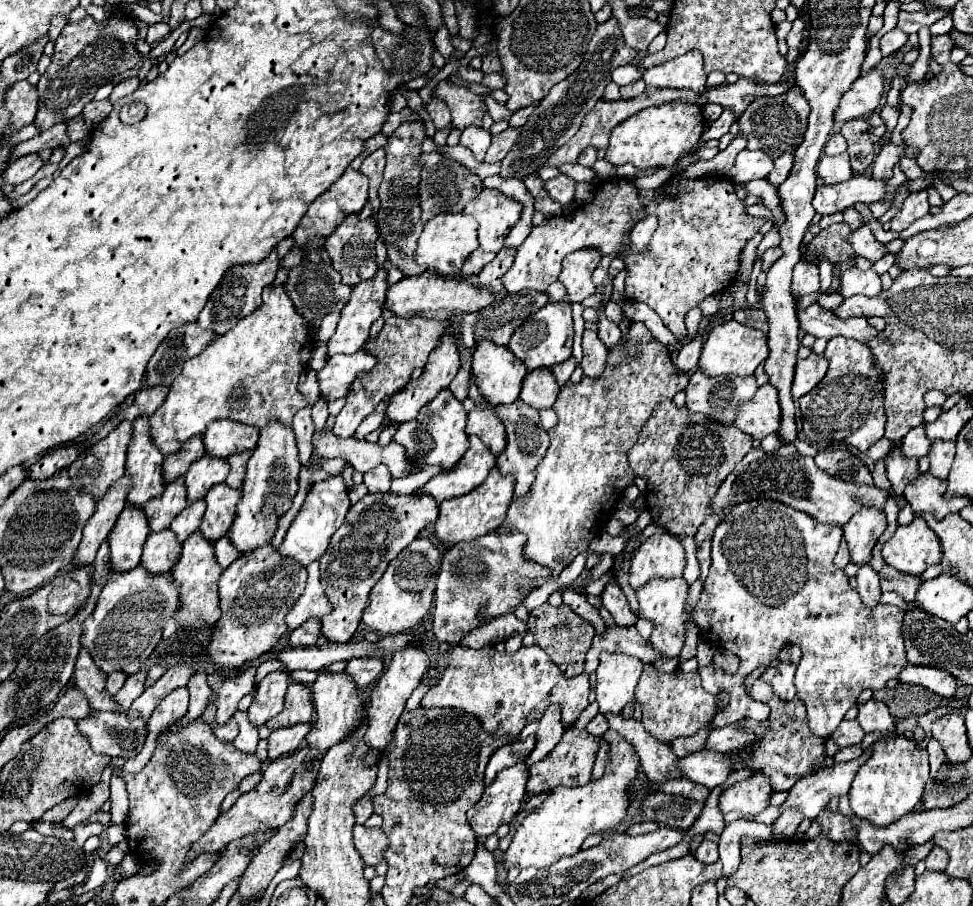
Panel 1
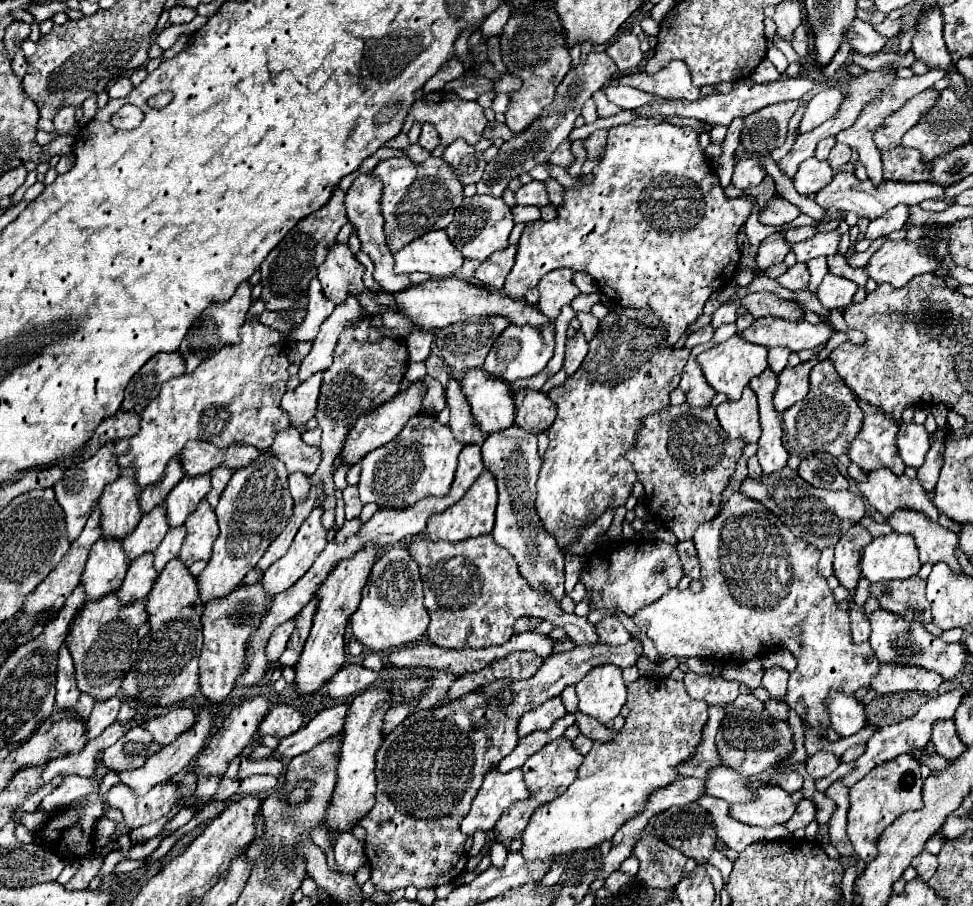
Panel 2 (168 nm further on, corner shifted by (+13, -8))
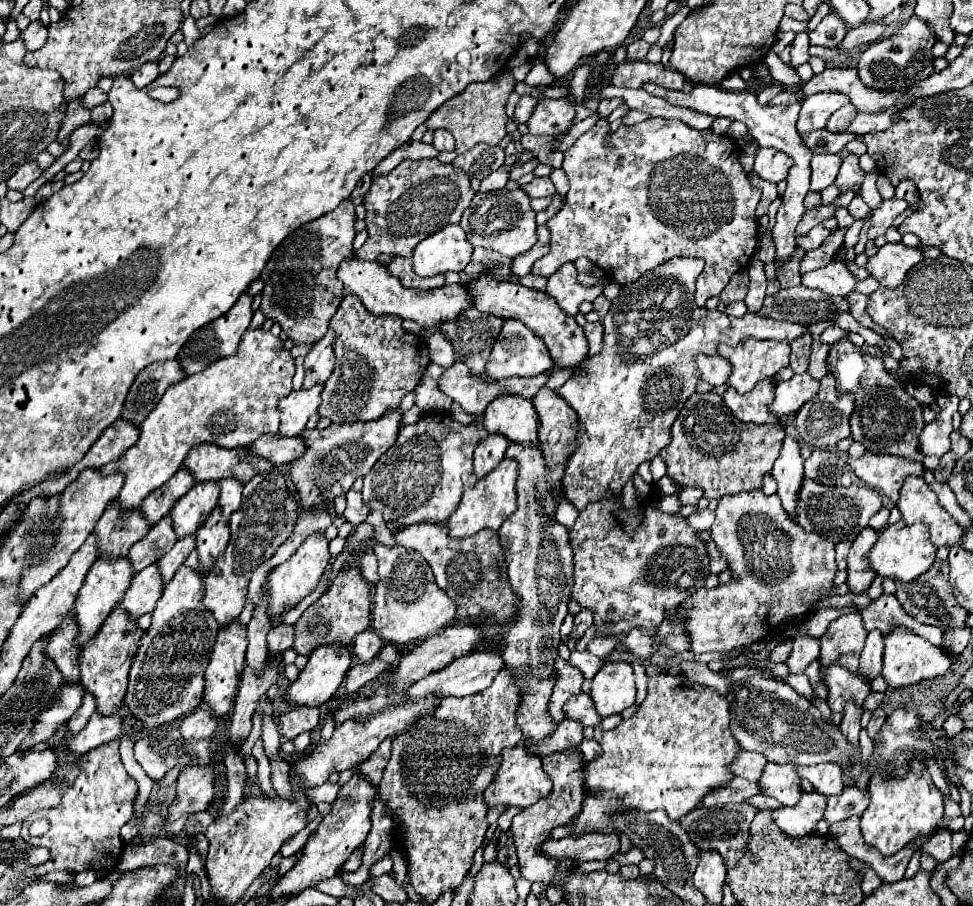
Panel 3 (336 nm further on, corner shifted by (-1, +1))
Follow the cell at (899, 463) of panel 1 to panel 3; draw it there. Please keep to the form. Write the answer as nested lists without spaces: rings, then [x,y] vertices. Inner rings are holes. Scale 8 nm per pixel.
[[[840,338],[828,354],[828,370],[834,374],[840,392],[856,396],[856,408],[850,416],[852,438],[856,442],[862,442],[872,454],[894,454],[922,462],[924,456],[918,452],[918,434],[924,428],[924,406],[906,394],[904,386],[884,370],[880,358],[862,354],[850,340]]]

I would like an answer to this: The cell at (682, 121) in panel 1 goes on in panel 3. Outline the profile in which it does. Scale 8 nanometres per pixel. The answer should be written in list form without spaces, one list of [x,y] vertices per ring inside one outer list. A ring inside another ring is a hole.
[[[601,118],[570,150],[564,152],[564,172],[566,172],[566,176],[570,180],[570,190],[566,194],[566,204],[562,206],[562,210],[546,222],[546,226],[548,226],[548,230],[552,234],[552,238],[550,238],[550,252],[546,256],[542,256],[540,260],[534,262],[532,274],[538,274],[538,276],[546,276],[548,278],[564,262],[574,262],[576,258],[584,256],[590,262],[594,262],[598,268],[602,268],[610,278],[614,278],[616,282],[620,282],[622,286],[626,286],[626,284],[632,284],[632,282],[640,280],[644,276],[644,272],[650,272],[656,266],[660,266],[660,264],[664,264],[664,262],[668,262],[668,260],[672,260],[676,256],[680,256],[680,258],[702,258],[706,264],[704,264],[702,274],[696,278],[696,304],[700,308],[704,308],[704,304],[706,304],[708,298],[712,298],[712,296],[716,296],[716,294],[720,294],[724,290],[724,286],[730,282],[730,278],[732,278],[734,272],[738,272],[738,270],[742,270],[742,268],[748,266],[752,254],[756,252],[756,244],[758,244],[758,224],[756,224],[754,210],[756,210],[756,206],[760,202],[760,194],[762,192],[748,182],[746,172],[742,170],[740,162],[738,160],[732,160],[732,156],[738,154],[738,146],[734,144],[732,138],[728,138],[728,136],[716,136],[710,128],[708,130],[694,130],[694,128],[686,126],[680,120],[666,120],[666,118],[648,118],[648,120],[644,120],[640,124],[634,124],[634,126],[622,124],[611,135],[608,135],[608,132],[610,132],[609,123],[606,118]],[[606,141],[609,141],[609,145],[612,145],[612,148],[606,148],[604,146]],[[680,154],[684,156],[682,160],[676,158]],[[658,166],[662,170],[654,178]]]

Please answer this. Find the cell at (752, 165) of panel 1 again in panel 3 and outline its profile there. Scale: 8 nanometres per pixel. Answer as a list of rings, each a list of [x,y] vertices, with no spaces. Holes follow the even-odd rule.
[[[758,148],[754,172],[762,180],[770,180],[770,182],[778,184],[778,182],[786,180],[788,168],[790,168],[790,156],[786,156],[784,152],[778,152],[774,148]]]

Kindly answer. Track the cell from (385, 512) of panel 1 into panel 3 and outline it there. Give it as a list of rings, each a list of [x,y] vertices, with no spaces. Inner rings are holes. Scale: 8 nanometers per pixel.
[[[326,644],[308,656],[306,668],[298,680],[286,690],[284,700],[298,706],[324,704],[342,684],[344,674],[352,666],[352,652],[342,644]]]

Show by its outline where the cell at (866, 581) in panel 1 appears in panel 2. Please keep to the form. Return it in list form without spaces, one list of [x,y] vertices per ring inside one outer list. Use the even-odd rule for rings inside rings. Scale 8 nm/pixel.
[[[850,601],[850,619],[852,619],[852,641],[864,643],[870,637],[870,623],[866,619],[866,613],[862,607],[858,607],[854,601]]]

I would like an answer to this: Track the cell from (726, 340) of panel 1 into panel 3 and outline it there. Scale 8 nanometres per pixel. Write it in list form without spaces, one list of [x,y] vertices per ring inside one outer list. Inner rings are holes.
[[[744,340],[738,346],[718,346],[718,354],[726,358],[732,364],[732,374],[728,378],[728,384],[738,390],[738,394],[748,394],[758,380],[762,378],[772,378],[780,368],[788,366],[788,356],[790,356],[790,344],[774,342],[774,340]]]

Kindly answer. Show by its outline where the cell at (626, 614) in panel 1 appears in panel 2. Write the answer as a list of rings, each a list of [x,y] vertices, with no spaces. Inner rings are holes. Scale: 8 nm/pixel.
[[[604,617],[596,625],[598,637],[606,645],[624,645],[630,639],[630,633],[624,629],[624,625],[616,617]]]

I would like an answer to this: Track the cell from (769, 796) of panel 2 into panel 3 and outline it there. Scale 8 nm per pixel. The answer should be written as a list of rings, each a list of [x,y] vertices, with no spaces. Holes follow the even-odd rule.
[[[800,792],[796,806],[780,806],[772,810],[772,820],[790,838],[808,836],[814,832],[818,820],[822,820],[826,808],[826,798],[820,792]]]

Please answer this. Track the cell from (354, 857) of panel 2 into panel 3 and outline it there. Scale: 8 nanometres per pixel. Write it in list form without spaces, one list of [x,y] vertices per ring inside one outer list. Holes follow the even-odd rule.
[[[360,846],[358,850],[354,850],[352,854],[350,854],[350,858],[346,858],[346,862],[344,862],[344,870],[348,870],[348,872],[352,872],[352,870],[356,870],[358,866],[360,866],[360,860],[362,860],[362,856],[364,856],[364,846]]]

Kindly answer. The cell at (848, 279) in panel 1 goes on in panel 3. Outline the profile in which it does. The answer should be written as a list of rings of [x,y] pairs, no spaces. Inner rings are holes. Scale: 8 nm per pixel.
[[[830,262],[826,268],[802,274],[802,286],[818,288],[828,296],[846,296],[854,290],[858,278],[846,268],[844,262]]]

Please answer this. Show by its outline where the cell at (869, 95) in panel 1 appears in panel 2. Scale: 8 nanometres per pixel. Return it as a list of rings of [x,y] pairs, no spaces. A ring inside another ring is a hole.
[[[836,87],[820,89],[808,101],[808,107],[806,107],[806,111],[802,115],[802,121],[800,121],[800,127],[798,127],[798,133],[808,133],[808,131],[816,129],[818,125],[822,125],[824,121],[828,121],[830,117],[834,117],[842,99],[844,99],[844,95]]]

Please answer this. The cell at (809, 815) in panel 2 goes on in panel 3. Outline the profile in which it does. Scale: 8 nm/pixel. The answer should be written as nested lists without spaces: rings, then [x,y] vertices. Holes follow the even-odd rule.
[[[848,786],[844,788],[842,794],[828,798],[824,820],[828,824],[836,824],[850,816],[860,816],[866,806],[868,806],[868,792],[860,792],[856,786]]]

